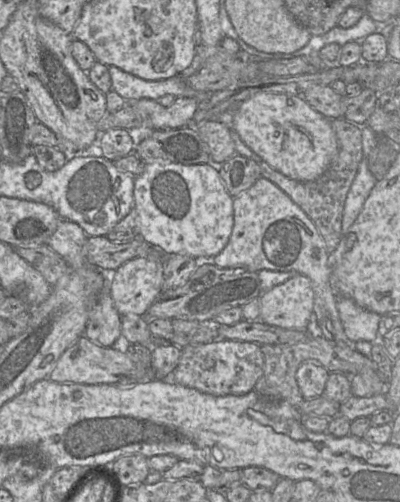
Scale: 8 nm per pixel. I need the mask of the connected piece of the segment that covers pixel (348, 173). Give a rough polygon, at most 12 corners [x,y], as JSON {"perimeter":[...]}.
{"perimeter":[[331,119],[338,153],[316,180],[259,163],[313,221],[329,254],[341,240],[345,200],[363,158],[361,126]]}

